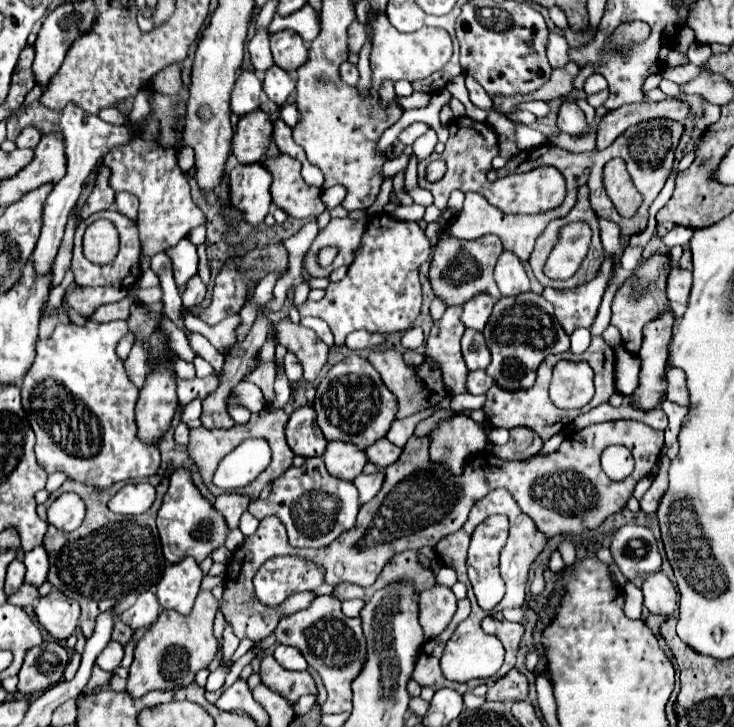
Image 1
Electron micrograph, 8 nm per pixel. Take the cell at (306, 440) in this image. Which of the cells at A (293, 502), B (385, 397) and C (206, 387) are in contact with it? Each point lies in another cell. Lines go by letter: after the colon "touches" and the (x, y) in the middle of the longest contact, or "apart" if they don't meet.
A: touches (313, 457)
B: touches (318, 425)
C: apart

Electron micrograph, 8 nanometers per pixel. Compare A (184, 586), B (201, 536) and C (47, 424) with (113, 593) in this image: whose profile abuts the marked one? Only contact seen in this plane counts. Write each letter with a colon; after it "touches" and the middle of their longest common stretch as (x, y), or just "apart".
A: touches (161, 575)
B: touches (156, 523)
C: touches (89, 484)

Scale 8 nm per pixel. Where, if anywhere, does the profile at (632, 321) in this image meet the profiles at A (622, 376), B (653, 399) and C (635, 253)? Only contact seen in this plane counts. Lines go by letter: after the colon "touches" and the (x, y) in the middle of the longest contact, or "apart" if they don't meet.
A: touches (627, 350)
B: touches (657, 317)
C: touches (635, 268)

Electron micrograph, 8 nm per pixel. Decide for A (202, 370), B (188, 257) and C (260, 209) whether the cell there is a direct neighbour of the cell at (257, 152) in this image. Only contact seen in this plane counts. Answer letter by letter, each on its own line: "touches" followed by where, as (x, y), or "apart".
A: apart
B: apart
C: touches (250, 164)

